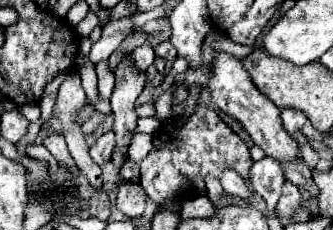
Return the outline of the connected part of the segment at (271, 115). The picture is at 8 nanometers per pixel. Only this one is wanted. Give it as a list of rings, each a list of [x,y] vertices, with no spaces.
[[[216,53],[216,59],[212,63],[212,75],[208,81],[210,93],[212,93],[212,103],[228,113],[230,117],[238,119],[242,123],[242,127],[250,133],[252,141],[264,149],[266,155],[274,157],[280,163],[290,163],[290,161],[302,161],[298,143],[286,133],[282,119],[280,119],[280,109],[266,99],[266,95],[262,95],[256,85],[252,83],[252,79],[248,77],[248,71],[244,69],[242,61],[228,55],[228,53]]]

